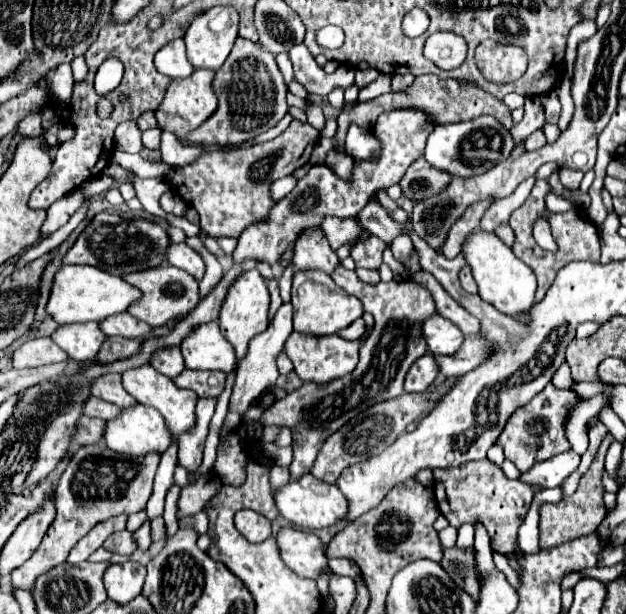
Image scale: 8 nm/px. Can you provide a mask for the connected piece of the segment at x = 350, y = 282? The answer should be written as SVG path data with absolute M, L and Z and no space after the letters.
M342 264L336 266L330 276L348 294L360 298L364 310L374 316L374 330L360 348L360 360L354 372L336 378L328 384L304 382L296 392L274 402L262 414L262 418L274 420L274 422L264 420L266 424L280 424L292 430L294 436L292 442L294 460L290 464L292 478L298 478L304 472L304 468L310 468L324 440L330 434L334 434L340 426L344 426L344 422L348 422L360 410L366 410L372 404L404 394L404 376L408 368L426 352L426 342L420 334L420 322L424 322L424 318L436 312L436 306L428 290L416 286L410 280L364 284L358 280L358 276L352 270L346 270Z

